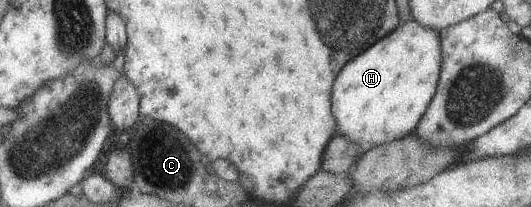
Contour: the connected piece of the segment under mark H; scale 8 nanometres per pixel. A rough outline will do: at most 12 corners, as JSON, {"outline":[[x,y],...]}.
{"outline":[[398,24],[332,81],[335,133],[364,151],[412,134],[437,32]]}

